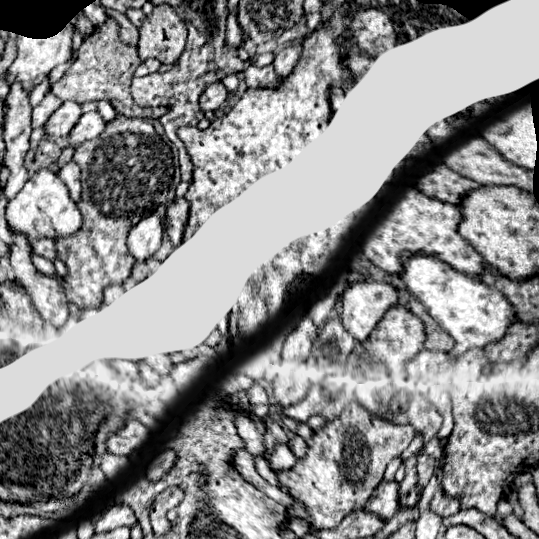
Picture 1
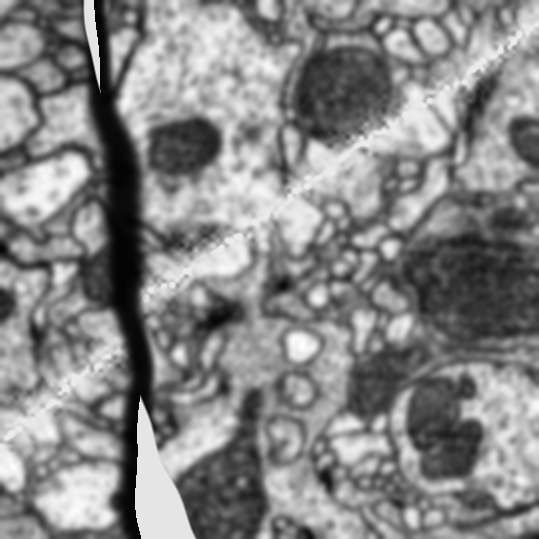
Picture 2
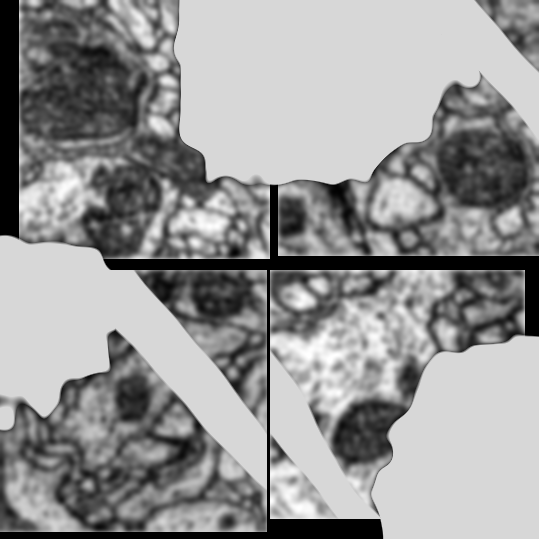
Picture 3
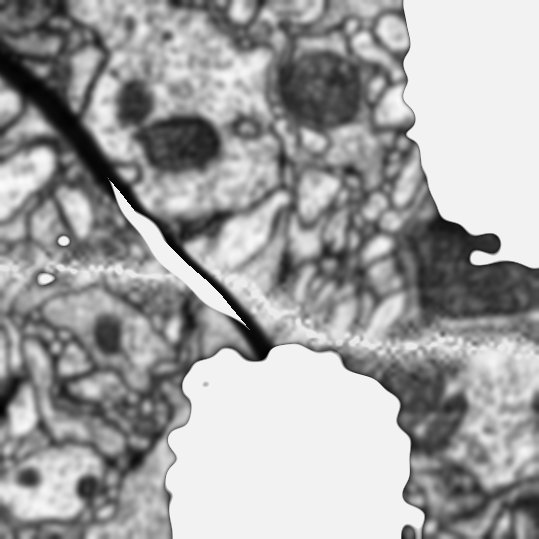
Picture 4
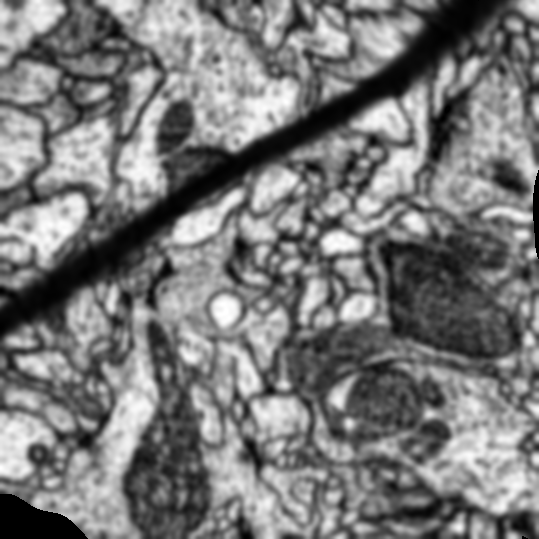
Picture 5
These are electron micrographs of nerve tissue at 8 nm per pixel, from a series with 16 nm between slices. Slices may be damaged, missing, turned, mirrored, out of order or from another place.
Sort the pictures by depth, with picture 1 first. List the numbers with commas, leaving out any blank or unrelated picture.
1, 2, 3, 4, 5

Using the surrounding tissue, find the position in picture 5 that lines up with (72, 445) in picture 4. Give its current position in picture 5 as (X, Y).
(24, 414)

